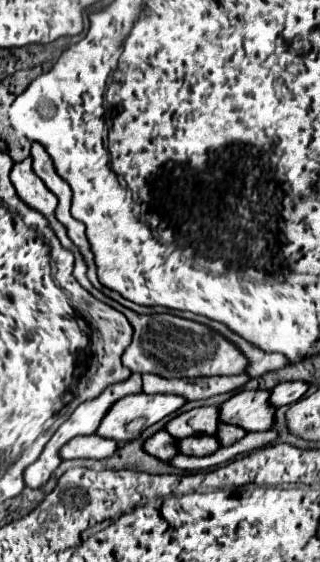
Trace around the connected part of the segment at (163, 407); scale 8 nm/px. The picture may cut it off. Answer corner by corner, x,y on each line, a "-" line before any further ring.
128,394
126,398
120,398
110,406
110,410
104,414
96,434
102,438
108,436
120,436
112,440
130,440
126,432
126,424
134,418
144,418
146,426
162,420
170,412
178,410
182,404
186,404
184,398
178,398
174,394

